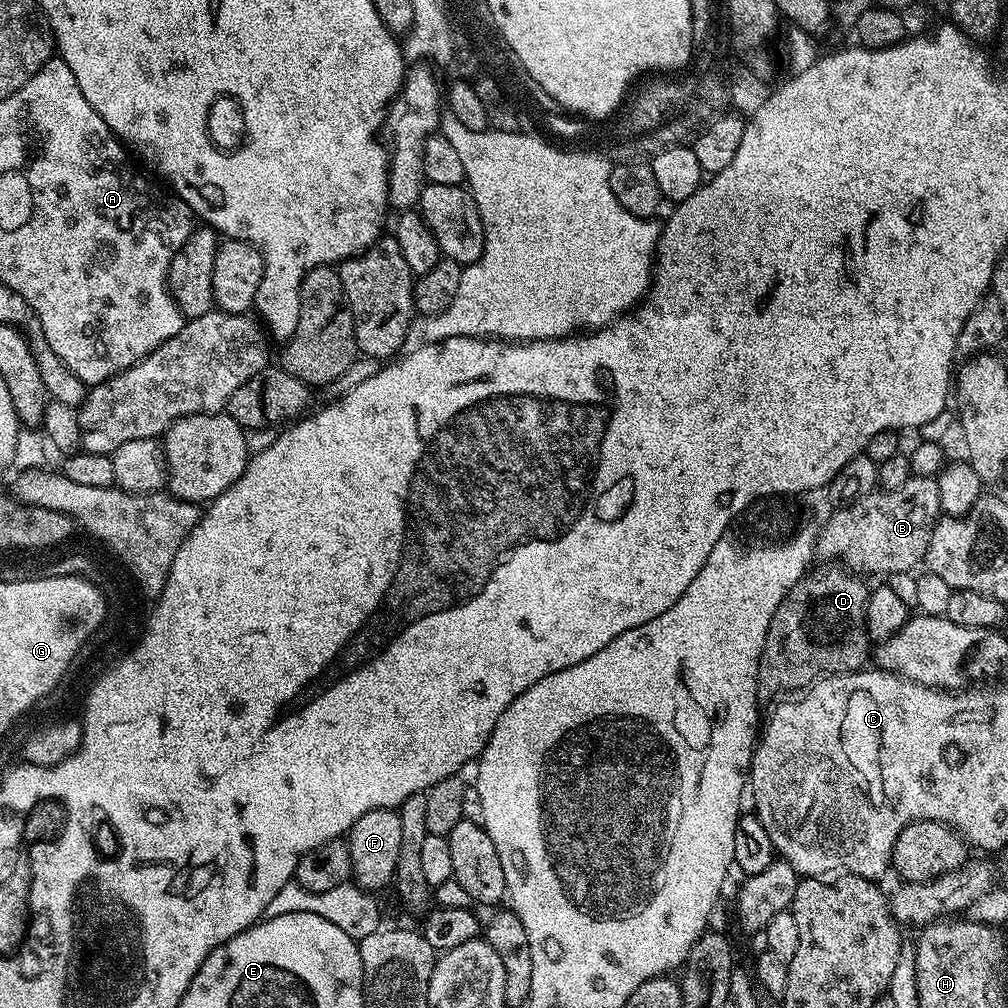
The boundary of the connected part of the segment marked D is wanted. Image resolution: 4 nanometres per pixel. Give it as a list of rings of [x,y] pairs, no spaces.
[[[843,566],[820,567],[824,568],[817,567],[809,571],[789,590],[778,610],[774,610],[774,618],[770,618],[770,630],[766,630],[766,642],[762,646],[756,679],[756,695],[761,701],[768,700],[779,692],[795,693],[809,682],[823,680],[826,676],[859,672],[867,665],[864,664],[867,660],[869,663],[870,641],[866,626],[869,585],[864,585],[857,573],[850,572]]]

